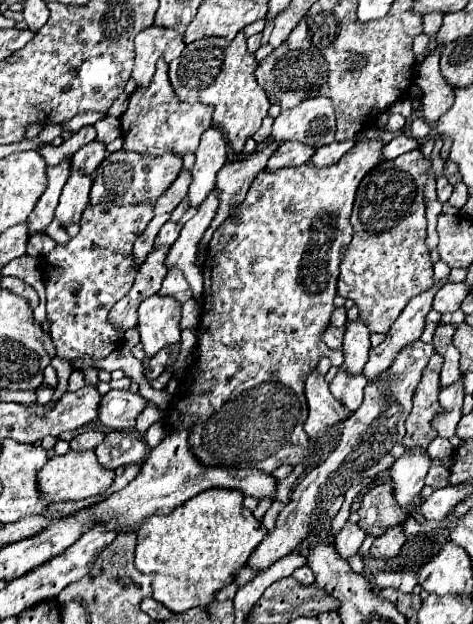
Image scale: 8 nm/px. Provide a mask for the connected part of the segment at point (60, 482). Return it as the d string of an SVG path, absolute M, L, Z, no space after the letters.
M69 450L63 456L53 456L45 464L45 468L37 474L37 482L41 482L41 490L45 492L45 496L49 496L49 502L83 500L97 494L105 494L113 484L113 480L115 480L115 472L107 470L103 464L97 462L95 450L85 450L85 452Z

